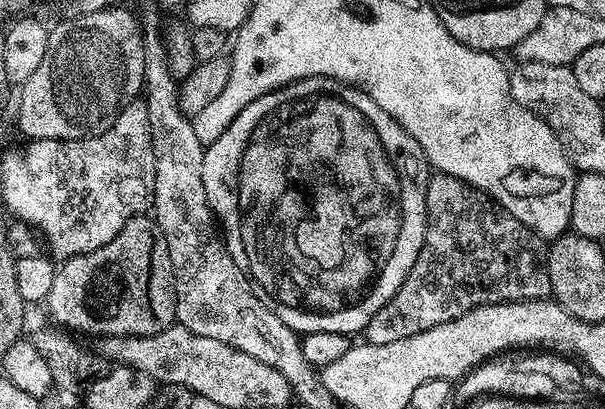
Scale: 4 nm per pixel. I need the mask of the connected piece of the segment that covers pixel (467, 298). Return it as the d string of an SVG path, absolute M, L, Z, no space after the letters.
M432 173L429 174L426 189L426 213L428 224L418 261L414 261L394 297L390 297L390 301L386 301L386 305L378 309L378 313L374 313L374 317L370 317L364 326L362 335L367 342L390 345L414 333L434 329L434 325L454 321L462 317L462 313L487 303L519 303L521 299L546 299L551 296L545 240L522 225L518 217L495 203L489 195L458 177Z

